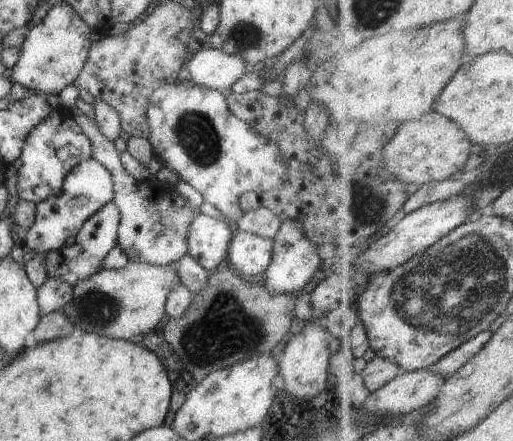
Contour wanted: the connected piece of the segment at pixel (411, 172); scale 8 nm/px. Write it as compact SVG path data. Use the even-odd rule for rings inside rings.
M432 110L425 117L407 122L399 128L397 136L387 142L385 165L387 170L405 184L421 185L443 181L469 162L475 151L469 135L455 121Z

